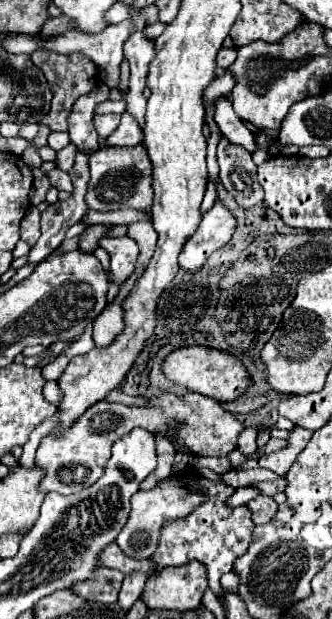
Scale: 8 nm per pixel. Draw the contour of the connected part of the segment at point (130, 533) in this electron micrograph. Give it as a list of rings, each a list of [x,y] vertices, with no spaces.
[[[165,480],[163,484],[157,484],[151,490],[137,490],[131,496],[131,516],[129,516],[129,524],[125,524],[125,528],[121,530],[121,534],[117,536],[117,546],[133,558],[151,558],[153,552],[157,550],[159,538],[161,538],[161,526],[169,520],[179,520],[189,516],[197,506],[201,506],[205,502],[203,492],[193,492],[191,488],[187,488],[185,484],[181,484],[179,480]]]

